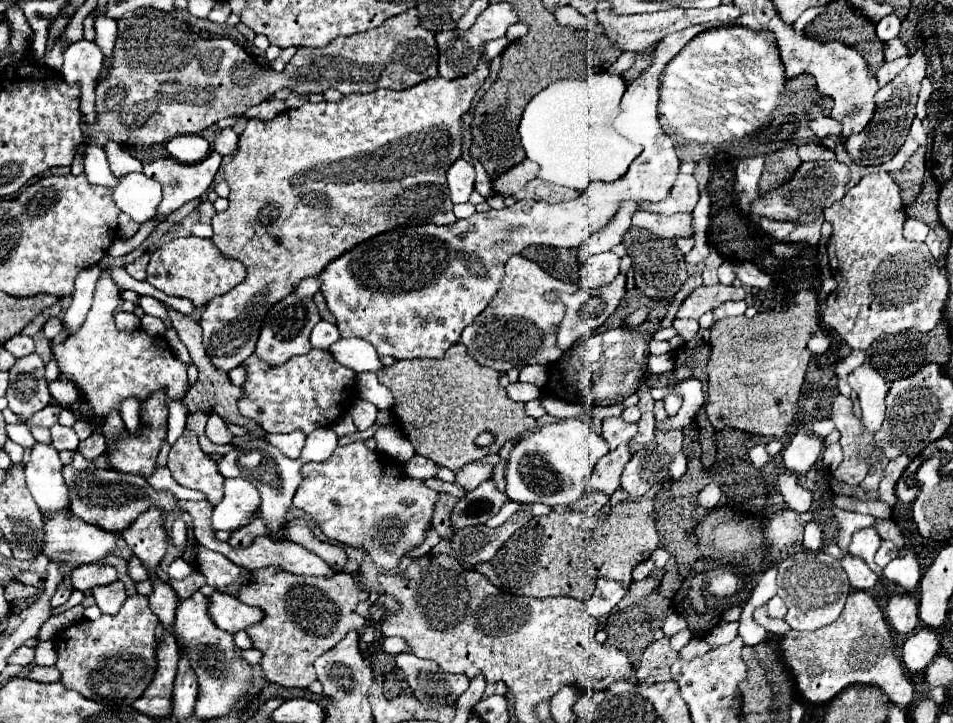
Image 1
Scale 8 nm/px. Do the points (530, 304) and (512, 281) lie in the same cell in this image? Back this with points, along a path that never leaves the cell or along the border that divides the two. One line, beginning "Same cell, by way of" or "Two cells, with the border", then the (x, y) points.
Same cell, by way of (516, 295)

